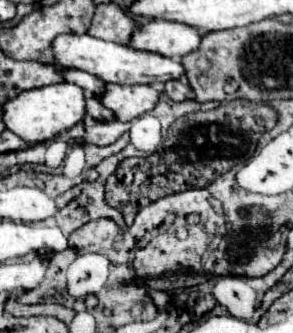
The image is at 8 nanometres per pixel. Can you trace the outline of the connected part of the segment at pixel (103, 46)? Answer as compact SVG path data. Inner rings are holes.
M61 34L53 42L53 52L57 54L57 64L65 68L85 70L89 74L99 76L105 82L115 84L153 84L153 82L167 82L167 80L181 80L185 76L185 66L181 60L165 58L157 52L135 50L129 46L117 46L115 42L105 42L93 38L89 34Z

